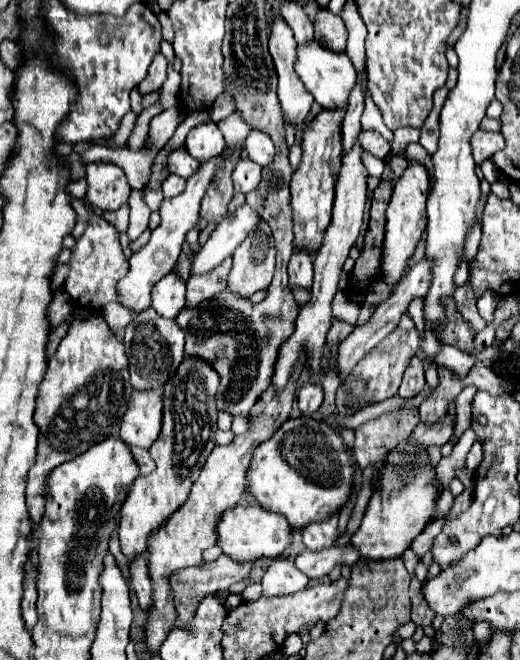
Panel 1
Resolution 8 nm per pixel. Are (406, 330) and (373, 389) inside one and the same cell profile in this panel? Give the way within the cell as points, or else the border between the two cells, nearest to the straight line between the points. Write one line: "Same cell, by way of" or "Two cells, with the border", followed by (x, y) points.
Same cell, by way of (377, 382)

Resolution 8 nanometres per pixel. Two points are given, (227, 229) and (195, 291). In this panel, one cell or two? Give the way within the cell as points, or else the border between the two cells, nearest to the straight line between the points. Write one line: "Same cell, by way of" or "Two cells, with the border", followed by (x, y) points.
Two cells, with the border (191, 275), (207, 274), (208, 272), (214, 271), (214, 268), (217, 268), (226, 258), (233, 257)

